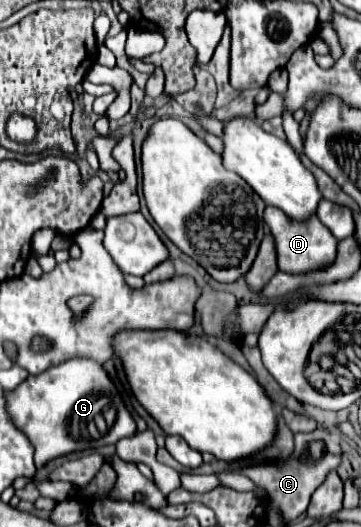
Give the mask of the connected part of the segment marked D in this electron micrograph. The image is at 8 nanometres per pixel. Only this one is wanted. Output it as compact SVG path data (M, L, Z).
M265 208L265 222L271 228L275 238L275 248L279 256L279 270L287 274L309 274L315 270L329 268L337 258L337 238L319 222L317 216L309 218L307 222L297 222L287 218L279 208Z

